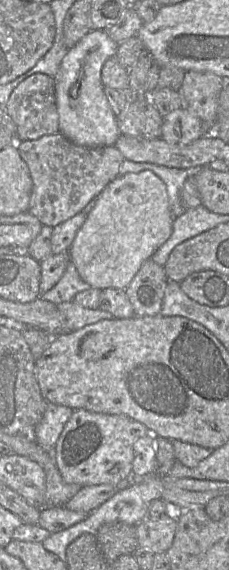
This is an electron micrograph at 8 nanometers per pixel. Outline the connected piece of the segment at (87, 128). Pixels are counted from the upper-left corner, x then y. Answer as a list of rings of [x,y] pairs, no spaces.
[[[91,30],[69,49],[54,77],[59,132],[76,145],[114,146],[121,135],[101,78],[104,63],[116,55],[118,47],[119,43],[112,40],[105,30]]]

